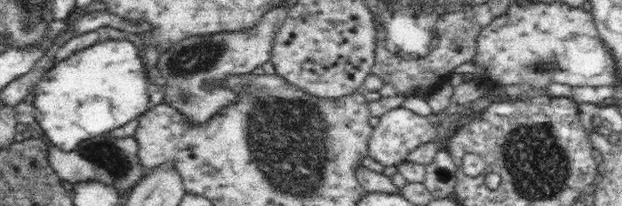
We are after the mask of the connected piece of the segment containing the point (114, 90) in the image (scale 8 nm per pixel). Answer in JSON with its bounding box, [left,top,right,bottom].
[31,38,147,152]

